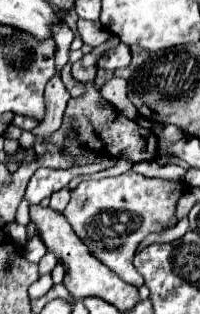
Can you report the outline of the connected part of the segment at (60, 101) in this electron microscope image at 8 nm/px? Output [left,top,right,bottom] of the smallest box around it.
[31,72,71,140]

